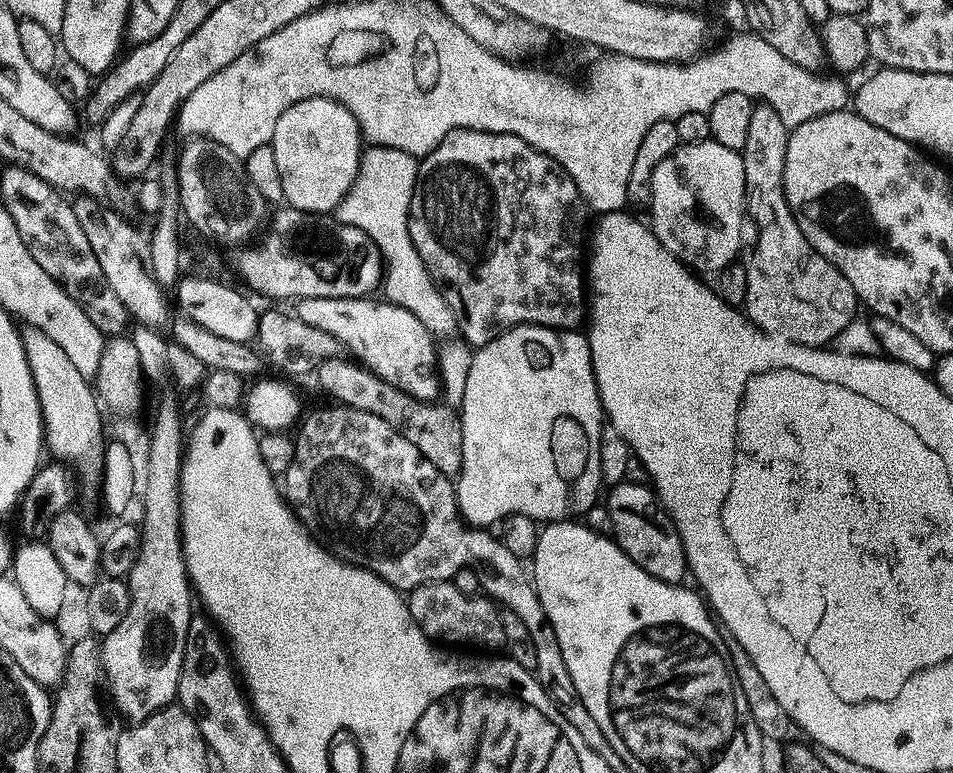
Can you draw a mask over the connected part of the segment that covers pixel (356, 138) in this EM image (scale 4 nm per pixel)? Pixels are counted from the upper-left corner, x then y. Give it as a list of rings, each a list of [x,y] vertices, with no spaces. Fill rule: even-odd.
[[[316,96],[312,100],[298,102],[298,106],[290,106],[290,110],[278,118],[270,147],[282,174],[287,207],[309,217],[324,218],[335,213],[346,194],[350,194],[356,185],[366,141],[360,131],[360,123],[350,110],[346,110],[346,106]]]

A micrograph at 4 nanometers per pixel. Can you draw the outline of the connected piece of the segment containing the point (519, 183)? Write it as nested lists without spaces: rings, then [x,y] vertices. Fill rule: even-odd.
[[[459,128],[457,132],[449,134],[439,146],[426,157],[420,160],[420,177],[416,183],[416,193],[412,199],[412,209],[408,225],[410,226],[410,238],[422,258],[422,262],[428,265],[432,281],[436,283],[440,293],[446,298],[450,310],[456,315],[456,327],[463,343],[479,350],[485,348],[490,342],[494,342],[498,335],[496,324],[504,324],[505,329],[519,328],[521,326],[535,326],[538,328],[554,328],[562,332],[571,332],[579,329],[580,323],[586,320],[586,236],[584,240],[584,227],[588,224],[589,209],[586,207],[578,186],[566,174],[561,164],[548,157],[545,152],[539,152],[534,146],[522,142],[517,136],[499,136],[493,132],[475,132]],[[484,188],[492,188],[496,204],[496,228],[498,240],[492,254],[480,268],[484,256],[480,253],[480,235],[488,228],[488,192]]]

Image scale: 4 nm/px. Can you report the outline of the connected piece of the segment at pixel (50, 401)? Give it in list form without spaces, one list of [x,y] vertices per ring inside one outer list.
[[[28,328],[23,333],[24,349],[34,374],[34,386],[44,415],[44,439],[49,453],[57,461],[73,469],[89,468],[96,474],[103,473],[106,439],[104,440],[104,416],[101,401],[93,385],[74,367],[74,362],[63,353],[52,338],[46,338],[42,330]]]

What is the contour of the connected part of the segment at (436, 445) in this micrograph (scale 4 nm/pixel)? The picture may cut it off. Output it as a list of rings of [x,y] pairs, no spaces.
[[[347,359],[328,360],[319,368],[318,377],[320,376],[320,384],[324,387],[325,394],[333,396],[336,399],[333,401],[337,405],[382,418],[382,422],[398,430],[402,438],[418,446],[421,454],[430,462],[434,462],[434,466],[443,476],[459,477],[464,463],[462,462],[462,422],[457,409],[440,402],[428,403],[416,400],[410,394],[390,386],[359,363]]]

